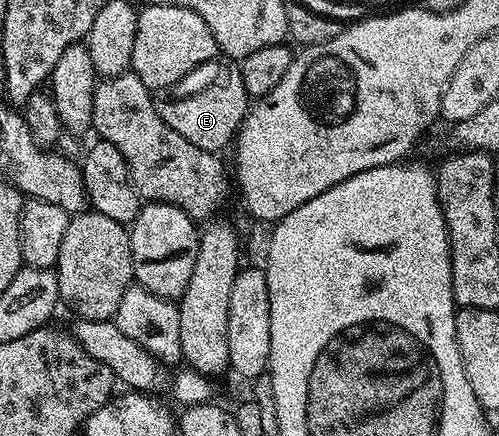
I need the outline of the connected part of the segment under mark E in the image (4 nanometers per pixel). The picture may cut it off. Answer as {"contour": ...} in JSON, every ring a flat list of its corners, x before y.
{"contour":[[228,63,228,66,205,89,200,89,197,93,190,94,189,97,180,97,177,101,163,102,161,100,158,108,160,118,170,127,174,127,174,131,178,131,178,135,183,135,190,143,194,143,194,147,202,147,202,151,219,154,220,149,226,148,227,145,229,148,233,144,236,134,240,131,240,125,248,114,250,98,246,91,246,83,242,83,239,64]]}

